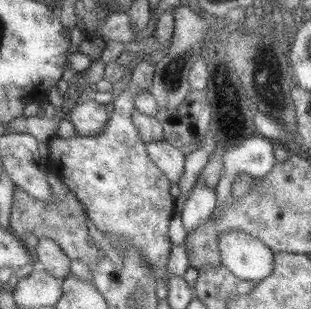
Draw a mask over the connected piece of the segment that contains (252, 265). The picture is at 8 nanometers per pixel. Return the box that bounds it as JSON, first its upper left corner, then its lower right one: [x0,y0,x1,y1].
[218,230,273,282]

